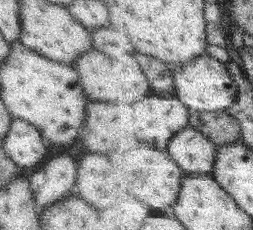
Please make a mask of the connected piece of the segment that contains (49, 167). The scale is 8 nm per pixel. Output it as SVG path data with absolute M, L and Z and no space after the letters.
M62 152L48 159L40 169L29 175L30 191L39 211L73 193L76 165L72 157Z

